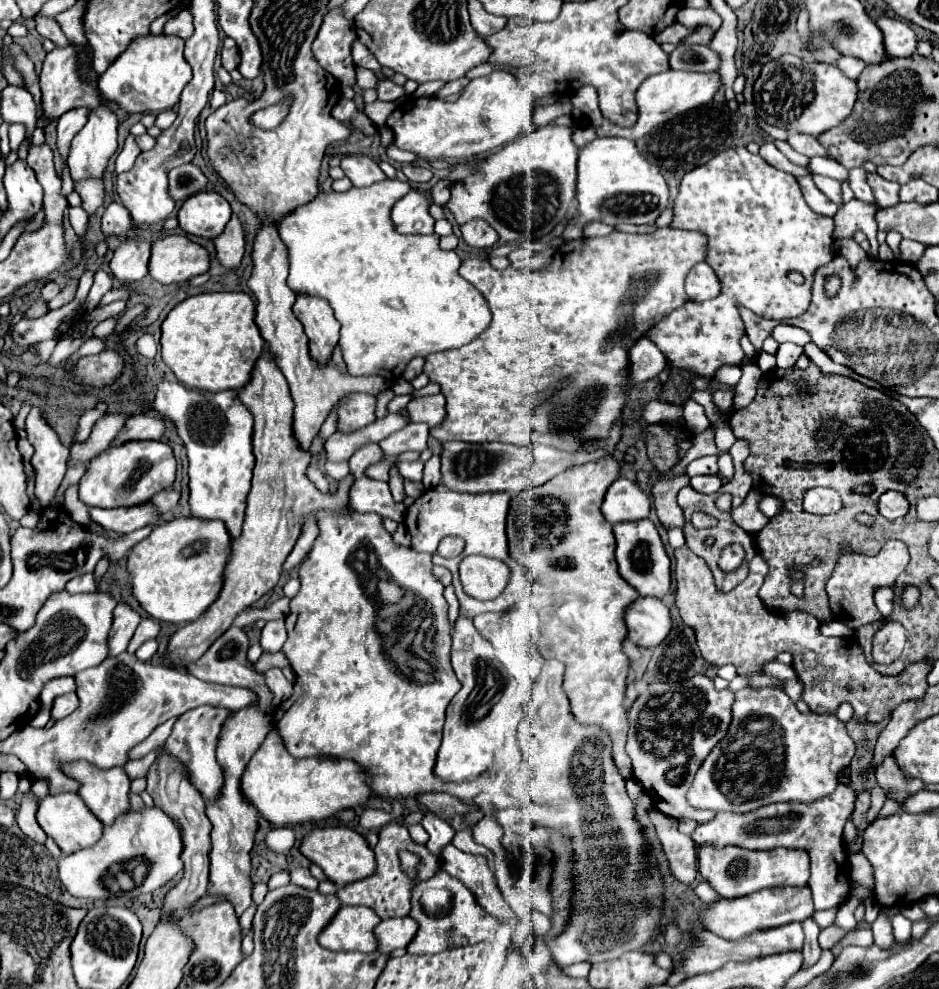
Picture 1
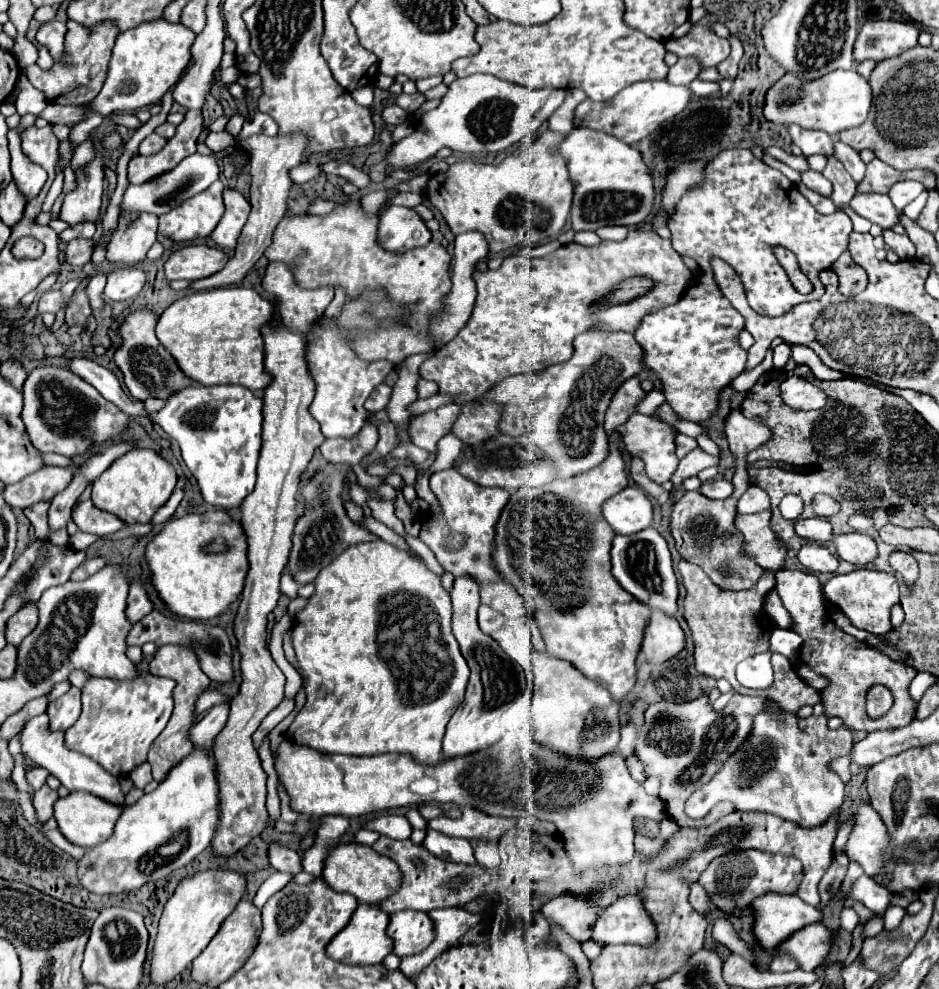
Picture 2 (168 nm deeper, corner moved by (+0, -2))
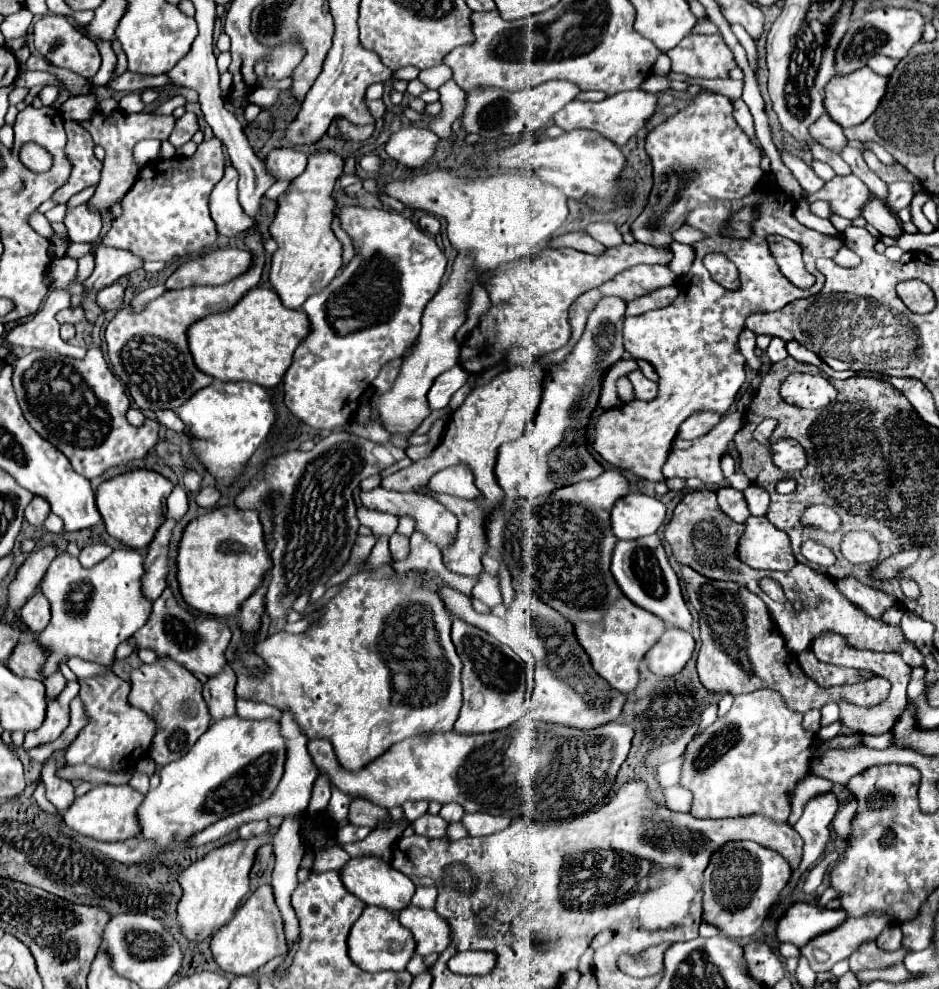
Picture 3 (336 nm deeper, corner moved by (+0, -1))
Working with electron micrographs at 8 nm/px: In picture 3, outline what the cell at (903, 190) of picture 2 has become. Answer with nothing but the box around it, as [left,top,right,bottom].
[888,181,914,211]

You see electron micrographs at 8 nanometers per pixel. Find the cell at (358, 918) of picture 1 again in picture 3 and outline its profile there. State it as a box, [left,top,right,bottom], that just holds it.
[348,907,414,971]

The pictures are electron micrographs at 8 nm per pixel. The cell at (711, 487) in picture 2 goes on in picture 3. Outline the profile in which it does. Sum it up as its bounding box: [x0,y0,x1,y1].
[716,485,750,523]

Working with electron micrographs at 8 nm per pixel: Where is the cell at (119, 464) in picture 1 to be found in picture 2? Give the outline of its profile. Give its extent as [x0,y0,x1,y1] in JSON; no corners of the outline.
[92,448,176,526]

